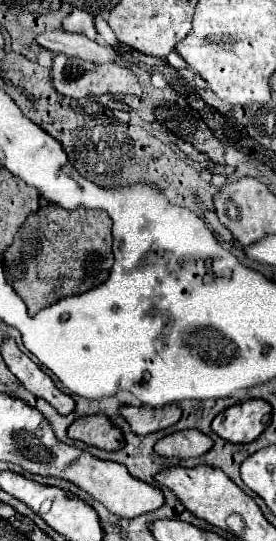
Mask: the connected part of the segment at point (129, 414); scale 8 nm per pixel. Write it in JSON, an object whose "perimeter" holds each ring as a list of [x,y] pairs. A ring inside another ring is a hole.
{"perimeter":[[[122,405],[120,415],[130,423],[134,433],[148,435],[160,429],[166,429],[174,423],[178,423],[182,411],[178,405],[166,405],[166,407],[130,407]]]}

